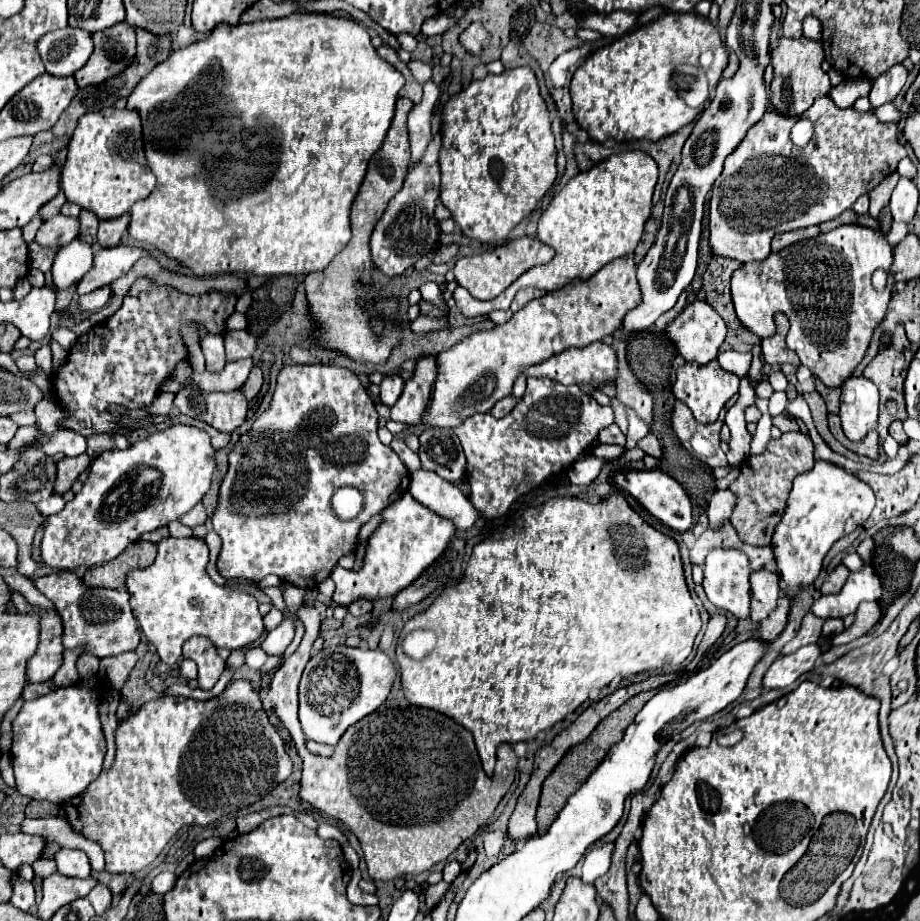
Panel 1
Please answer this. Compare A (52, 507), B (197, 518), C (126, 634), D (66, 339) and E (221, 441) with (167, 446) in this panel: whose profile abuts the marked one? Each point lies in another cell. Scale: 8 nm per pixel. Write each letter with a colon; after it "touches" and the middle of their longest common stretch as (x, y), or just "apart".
A: touches (57, 513)
B: touches (190, 509)
C: touches (65, 569)
D: apart
E: touches (210, 438)

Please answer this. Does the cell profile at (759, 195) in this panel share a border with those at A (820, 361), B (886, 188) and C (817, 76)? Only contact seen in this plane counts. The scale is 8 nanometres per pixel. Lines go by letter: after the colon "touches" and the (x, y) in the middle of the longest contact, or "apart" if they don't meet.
A: touches (756, 260)
B: touches (881, 180)
C: touches (782, 112)

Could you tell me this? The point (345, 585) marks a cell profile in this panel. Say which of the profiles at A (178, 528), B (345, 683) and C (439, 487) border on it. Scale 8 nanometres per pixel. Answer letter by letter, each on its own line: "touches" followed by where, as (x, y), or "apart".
A: apart
B: apart
C: touches (432, 509)

